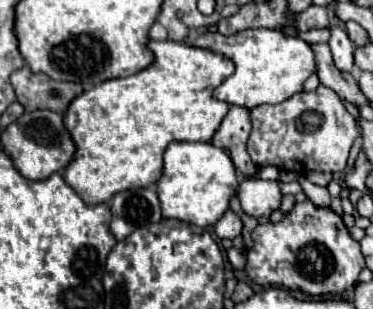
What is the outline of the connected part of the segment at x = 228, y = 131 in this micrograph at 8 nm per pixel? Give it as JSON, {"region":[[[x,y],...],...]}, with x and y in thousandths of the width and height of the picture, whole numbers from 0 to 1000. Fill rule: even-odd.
{"region":[[[622,346],[611,372],[601,379],[590,417],[579,424],[568,463],[590,482],[611,482],[617,508],[627,515],[633,547],[665,573],[692,566],[697,540],[686,540],[660,489],[660,456],[670,437],[676,398],[670,398],[670,359],[660,346]]]}

